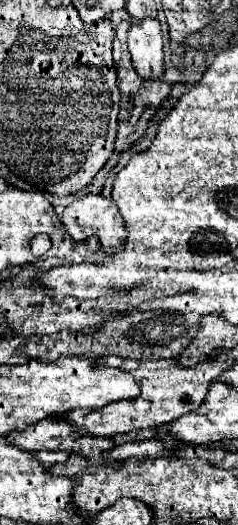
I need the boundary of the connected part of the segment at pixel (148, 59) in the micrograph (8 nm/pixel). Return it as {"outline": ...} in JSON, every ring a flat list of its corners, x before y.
{"outline":[[152,17,130,23,128,31,128,49,132,55,132,65,144,79,158,79,164,73,164,55,162,55,162,35,160,23]]}

